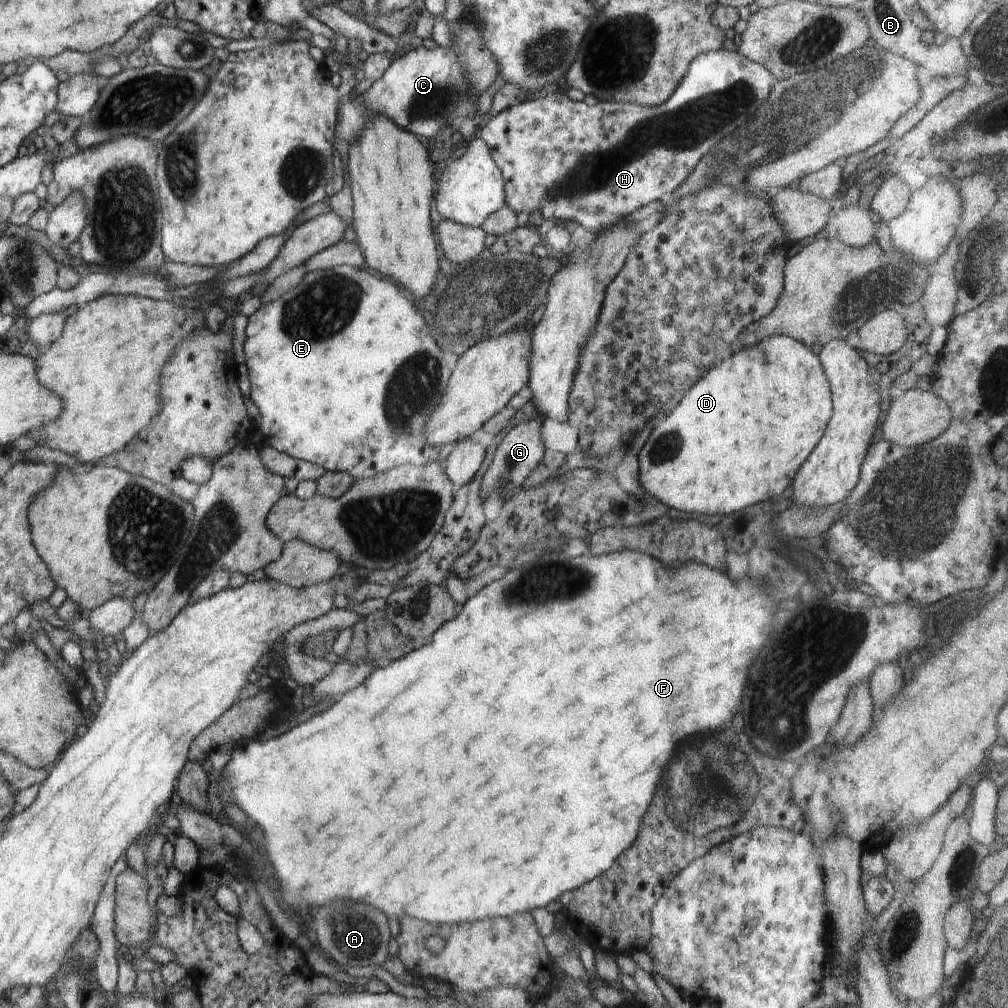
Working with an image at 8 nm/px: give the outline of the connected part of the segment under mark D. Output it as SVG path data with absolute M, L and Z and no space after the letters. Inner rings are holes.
M784 335L766 337L752 346L741 348L739 351L724 356L700 380L690 383L667 412L655 422L653 431L647 438L647 443L639 452L639 479L644 490L652 498L670 506L678 516L680 516L680 511L681 516L730 514L761 502L772 501L774 496L779 499L784 488L794 480L796 472L810 456L814 446L818 444L818 440L822 438L828 420L832 416L831 388L828 386L828 382L818 356L812 354L811 349L804 343Z

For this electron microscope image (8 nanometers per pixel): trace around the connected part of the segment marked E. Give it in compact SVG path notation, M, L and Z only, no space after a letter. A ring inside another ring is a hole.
M338 265L329 269L306 273L300 284L280 296L275 302L261 304L254 314L248 317L246 326L246 341L243 350L251 384L250 398L258 407L260 424L255 423L256 429L266 438L267 446L279 450L296 460L318 464L327 471L340 471L355 479L371 477L402 465L422 466L434 462L440 454L441 446L427 443L425 427L429 418L436 410L445 393L452 370L446 368L442 350L430 336L430 328L424 322L424 316L414 308L414 304L400 292L398 284L380 276L374 276L366 270L358 270L348 265Z

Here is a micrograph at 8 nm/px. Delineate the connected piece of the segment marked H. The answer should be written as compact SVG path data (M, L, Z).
M720 49L719 51L708 51L696 55L692 60L687 73L675 88L672 96L659 104L658 106L644 106L636 103L624 103L623 101L599 102L589 106L584 101L572 101L566 95L560 93L547 94L543 98L536 98L521 102L516 106L507 108L492 117L488 124L477 130L477 136L483 139L488 145L492 158L496 166L501 170L505 182L506 205L508 205L516 214L522 211L532 212L540 210L544 219L550 217L560 221L574 221L580 223L586 228L589 236L595 236L596 233L608 227L616 226L623 218L626 218L634 210L642 208L650 202L660 199L662 194L676 191L677 188L691 175L698 161L710 153L717 144L724 140L731 132L734 132L770 94L770 90L778 80L775 76L761 64L748 60L739 51Z

